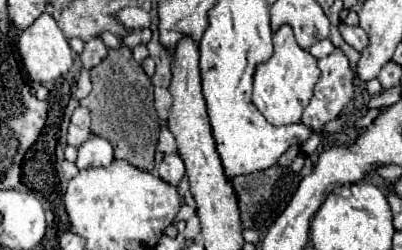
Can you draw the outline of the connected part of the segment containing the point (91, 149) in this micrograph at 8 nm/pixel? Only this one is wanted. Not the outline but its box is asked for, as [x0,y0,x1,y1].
[77,137,113,169]

